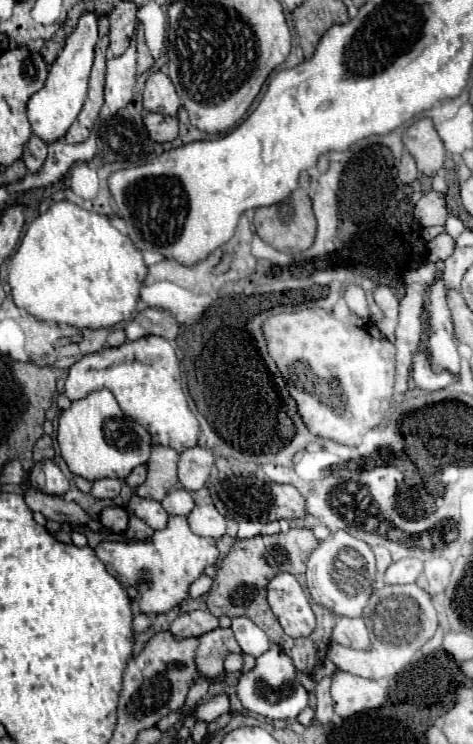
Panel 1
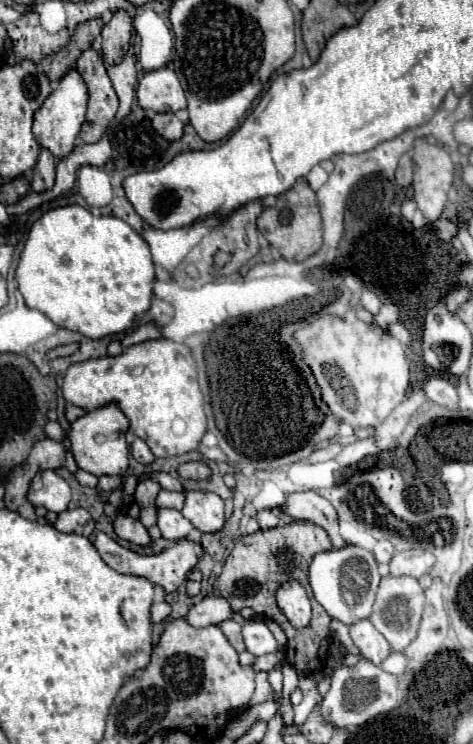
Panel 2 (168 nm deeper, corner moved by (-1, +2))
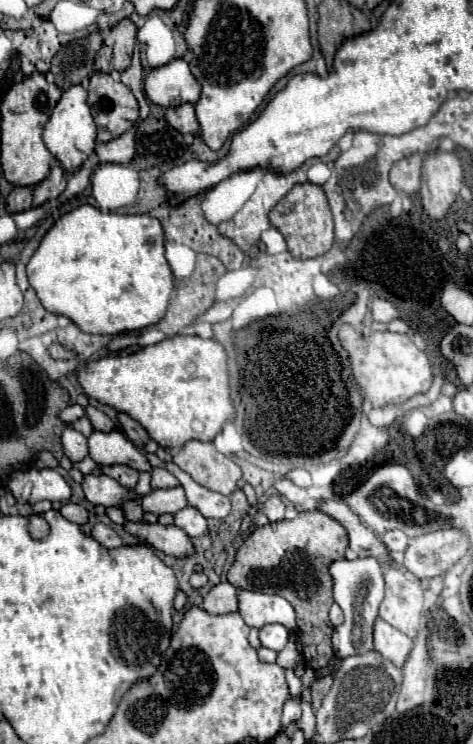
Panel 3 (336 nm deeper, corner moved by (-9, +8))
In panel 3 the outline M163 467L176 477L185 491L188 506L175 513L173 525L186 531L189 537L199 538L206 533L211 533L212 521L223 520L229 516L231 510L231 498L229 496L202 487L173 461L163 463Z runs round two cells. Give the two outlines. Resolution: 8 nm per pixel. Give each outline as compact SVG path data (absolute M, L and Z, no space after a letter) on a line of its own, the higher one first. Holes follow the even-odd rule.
M173 461L163 463L163 467L176 477L180 486L184 489L188 506L196 507L211 522L223 520L226 516L229 516L231 510L231 498L229 496L202 487Z
M187 506L175 513L173 517L175 520L173 525L186 531L191 538L199 538L206 533L211 533L211 521L204 517L203 513L200 513L196 507Z

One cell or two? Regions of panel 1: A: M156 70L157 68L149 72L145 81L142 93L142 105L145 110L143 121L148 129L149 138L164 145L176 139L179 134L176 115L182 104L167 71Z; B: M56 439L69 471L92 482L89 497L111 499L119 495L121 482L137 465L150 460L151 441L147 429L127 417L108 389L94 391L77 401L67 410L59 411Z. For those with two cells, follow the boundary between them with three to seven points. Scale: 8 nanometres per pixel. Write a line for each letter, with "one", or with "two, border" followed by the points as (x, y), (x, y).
A: two, border (145, 112), (152, 111), (175, 116)
B: two, border (121, 480), (104, 477), (92, 482)

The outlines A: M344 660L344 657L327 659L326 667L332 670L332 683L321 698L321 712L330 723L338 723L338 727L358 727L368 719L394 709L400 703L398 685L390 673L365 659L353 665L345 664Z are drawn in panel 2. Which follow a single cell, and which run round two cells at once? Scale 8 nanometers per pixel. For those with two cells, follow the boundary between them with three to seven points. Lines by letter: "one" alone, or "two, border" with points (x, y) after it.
A: one

